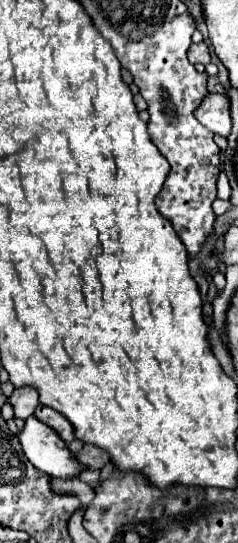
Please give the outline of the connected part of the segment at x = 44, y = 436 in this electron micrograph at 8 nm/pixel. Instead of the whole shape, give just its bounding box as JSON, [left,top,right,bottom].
[19,416,87,480]

